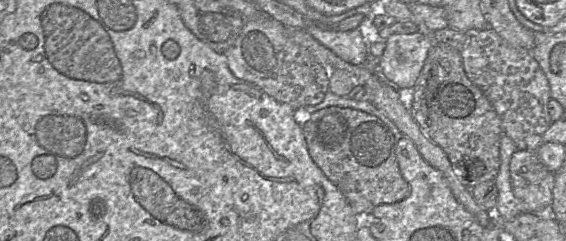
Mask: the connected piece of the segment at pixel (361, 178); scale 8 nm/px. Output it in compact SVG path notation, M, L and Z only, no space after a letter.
M330 106L304 119L303 134L309 155L324 175L342 192L356 214L370 213L382 204L402 201L410 195L410 187L402 177L397 162L397 141L389 127L374 115L363 111Z

